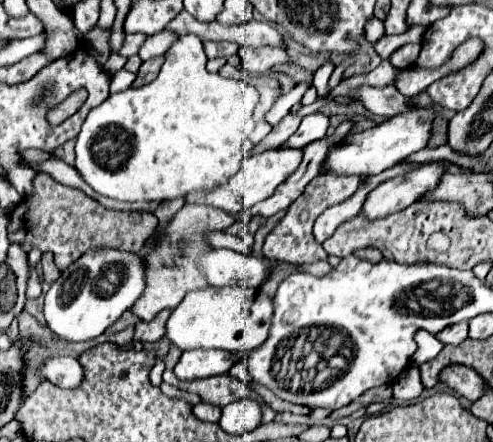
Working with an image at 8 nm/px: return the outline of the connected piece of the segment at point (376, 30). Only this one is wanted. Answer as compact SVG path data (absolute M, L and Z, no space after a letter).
M372 17L370 23L366 21L366 25L364 25L364 39L368 43L376 43L380 37L382 37L382 21Z

